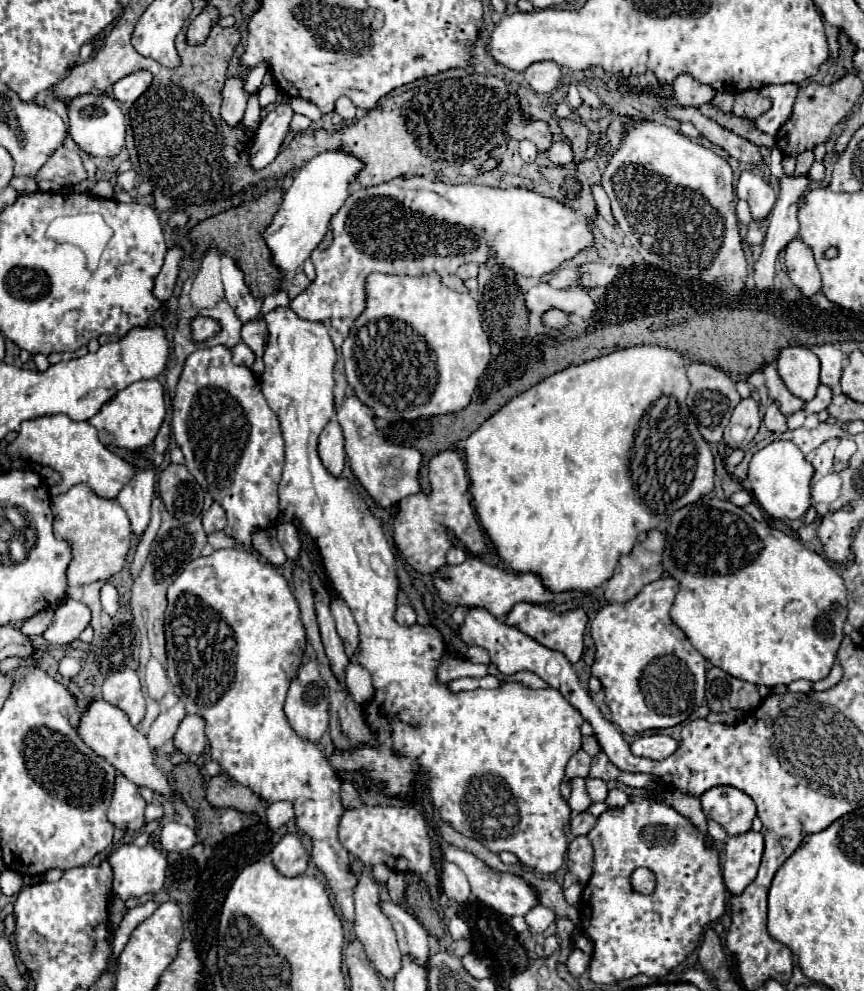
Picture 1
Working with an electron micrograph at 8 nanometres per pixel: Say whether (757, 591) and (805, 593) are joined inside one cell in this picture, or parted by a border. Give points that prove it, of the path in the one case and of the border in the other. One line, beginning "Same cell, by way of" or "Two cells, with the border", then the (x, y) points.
Same cell, by way of (791, 594)

